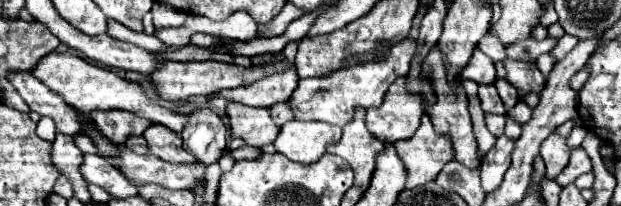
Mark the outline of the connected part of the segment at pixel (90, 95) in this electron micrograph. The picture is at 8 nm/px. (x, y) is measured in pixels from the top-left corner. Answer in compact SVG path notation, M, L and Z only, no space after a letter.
M52 52L48 56L44 56L36 68L34 68L36 78L40 78L40 82L44 82L52 92L60 94L64 98L64 102L68 102L72 108L76 108L78 112L90 114L92 110L110 110L110 108L118 108L118 110L128 110L138 114L140 118L146 118L150 122L162 124L170 130L174 130L176 134L182 132L184 124L188 122L188 114L180 114L180 112L170 112L166 108L162 108L154 98L150 98L142 86L138 82L126 80L122 76L118 76L116 72L90 64L88 60L74 56L74 54L60 54L60 52Z

